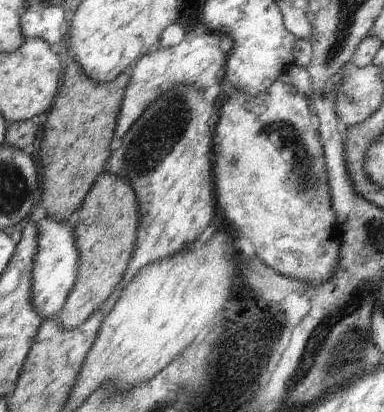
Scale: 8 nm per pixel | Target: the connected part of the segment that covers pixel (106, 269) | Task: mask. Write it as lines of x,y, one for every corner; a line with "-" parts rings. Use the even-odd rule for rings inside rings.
102,173
88,190
73,218
78,271
74,287
56,315
59,325
65,330
84,323
112,295
134,251
138,226
139,213
132,186
114,174

